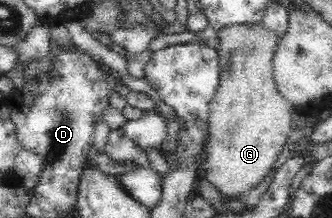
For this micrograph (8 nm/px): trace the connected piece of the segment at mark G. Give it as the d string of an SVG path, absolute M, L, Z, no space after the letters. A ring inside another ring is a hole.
M263 23L260 25L231 25L218 31L221 83L210 104L209 141L205 149L207 180L226 199L235 201L243 193L253 191L259 183L271 173L275 161L281 157L281 151L291 133L293 105L287 102L279 91L273 76L273 57L277 49L277 40L269 34Z

